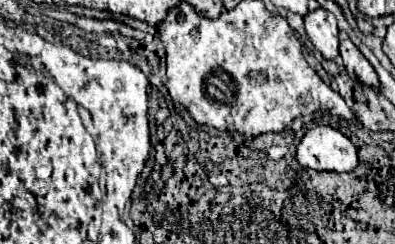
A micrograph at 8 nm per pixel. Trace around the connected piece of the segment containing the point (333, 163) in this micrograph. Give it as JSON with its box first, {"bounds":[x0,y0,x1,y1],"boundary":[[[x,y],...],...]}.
{"bounds":[296,125,358,171],"boundary":[[[330,125],[312,127],[298,143],[296,159],[302,167],[316,171],[352,171],[358,165],[352,141]]]}

